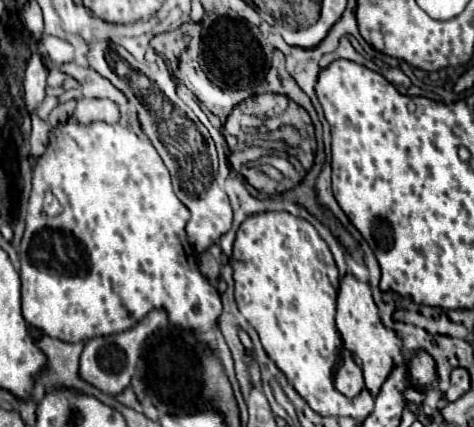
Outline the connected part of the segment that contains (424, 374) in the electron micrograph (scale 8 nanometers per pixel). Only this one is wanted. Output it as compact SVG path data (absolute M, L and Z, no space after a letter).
M418 352L410 362L408 362L408 376L414 386L424 388L424 386L434 386L436 388L436 370L434 370L434 360L426 352Z

